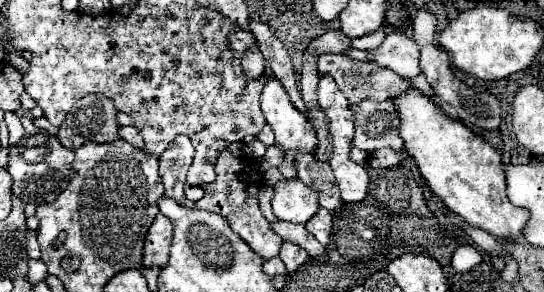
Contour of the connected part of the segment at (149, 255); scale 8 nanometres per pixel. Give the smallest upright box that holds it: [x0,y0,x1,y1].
[142,213,172,267]

